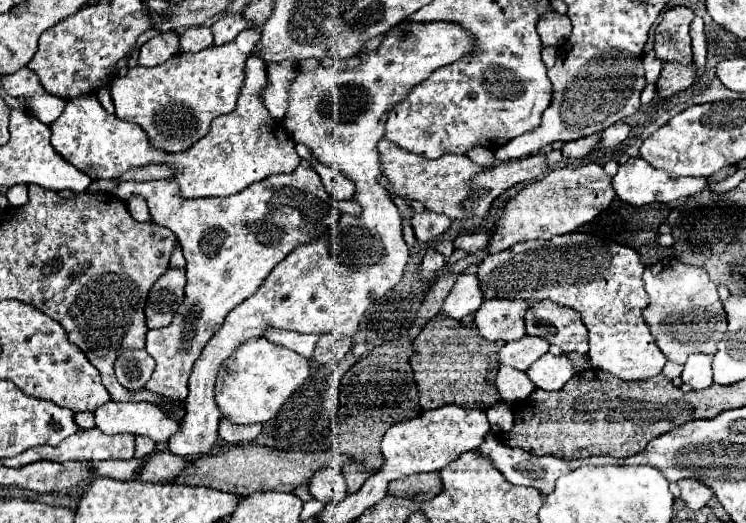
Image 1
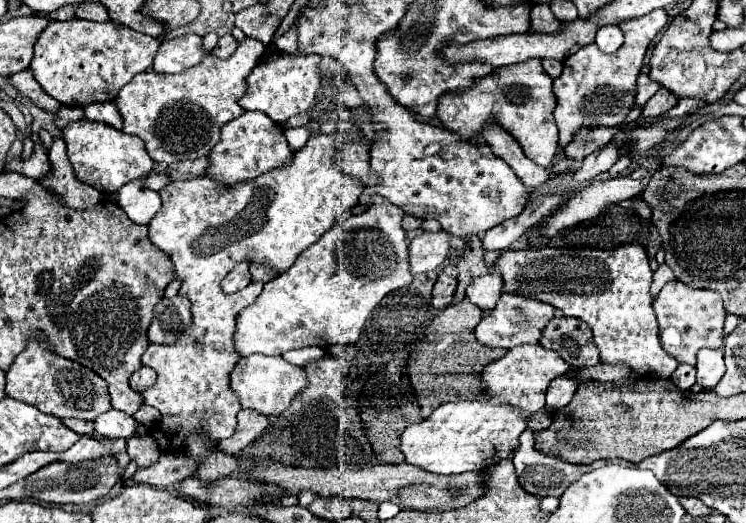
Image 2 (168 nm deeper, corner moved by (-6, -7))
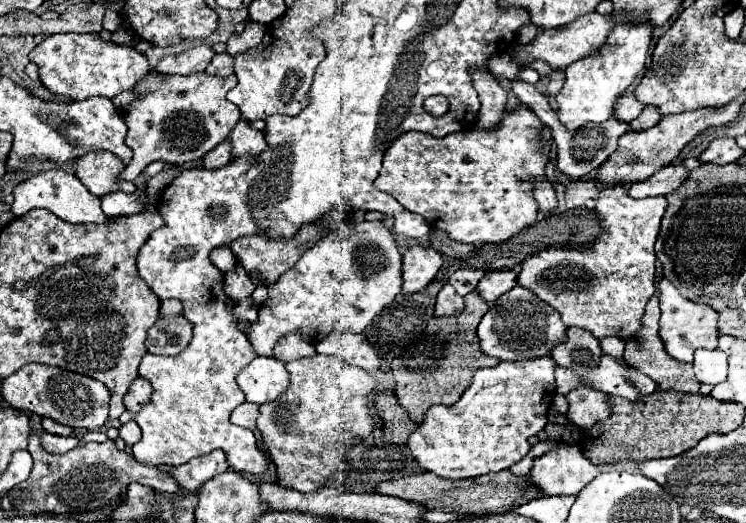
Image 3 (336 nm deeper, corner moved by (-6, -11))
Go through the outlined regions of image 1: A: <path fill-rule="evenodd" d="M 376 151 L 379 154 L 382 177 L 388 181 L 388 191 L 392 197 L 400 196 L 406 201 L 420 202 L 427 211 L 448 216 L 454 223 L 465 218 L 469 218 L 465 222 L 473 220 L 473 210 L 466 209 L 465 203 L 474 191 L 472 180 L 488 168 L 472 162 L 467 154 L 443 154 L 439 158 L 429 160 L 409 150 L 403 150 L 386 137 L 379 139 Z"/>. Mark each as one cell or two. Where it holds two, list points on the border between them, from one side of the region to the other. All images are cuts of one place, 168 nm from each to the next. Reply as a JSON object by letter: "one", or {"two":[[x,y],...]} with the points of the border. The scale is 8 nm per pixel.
{"A":"one"}

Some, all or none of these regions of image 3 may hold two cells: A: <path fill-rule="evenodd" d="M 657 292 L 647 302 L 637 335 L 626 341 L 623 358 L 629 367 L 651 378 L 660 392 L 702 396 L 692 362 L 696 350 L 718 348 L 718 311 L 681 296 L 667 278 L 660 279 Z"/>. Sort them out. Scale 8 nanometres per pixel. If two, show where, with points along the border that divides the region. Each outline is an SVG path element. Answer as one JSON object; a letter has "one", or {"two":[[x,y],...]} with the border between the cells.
{"A":{"two":[[657,291],[659,301],[658,334],[663,347],[674,358],[691,363]]}}

